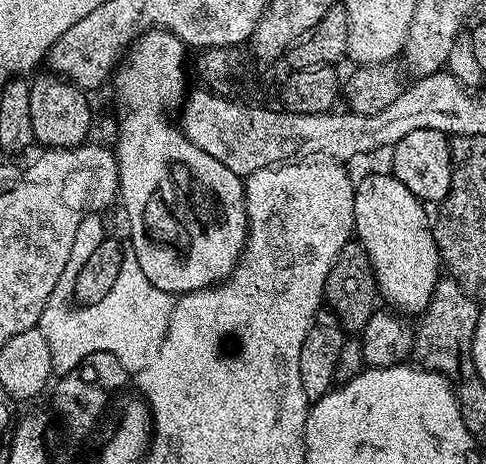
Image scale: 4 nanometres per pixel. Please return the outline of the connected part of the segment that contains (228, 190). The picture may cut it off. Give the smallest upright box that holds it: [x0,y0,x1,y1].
[114,29,248,297]

